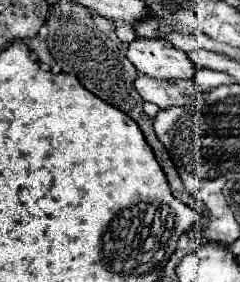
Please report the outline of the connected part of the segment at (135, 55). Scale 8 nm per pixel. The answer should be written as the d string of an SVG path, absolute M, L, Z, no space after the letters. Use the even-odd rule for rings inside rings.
M134 39L126 51L130 63L154 79L192 79L196 67L192 59L162 39Z

